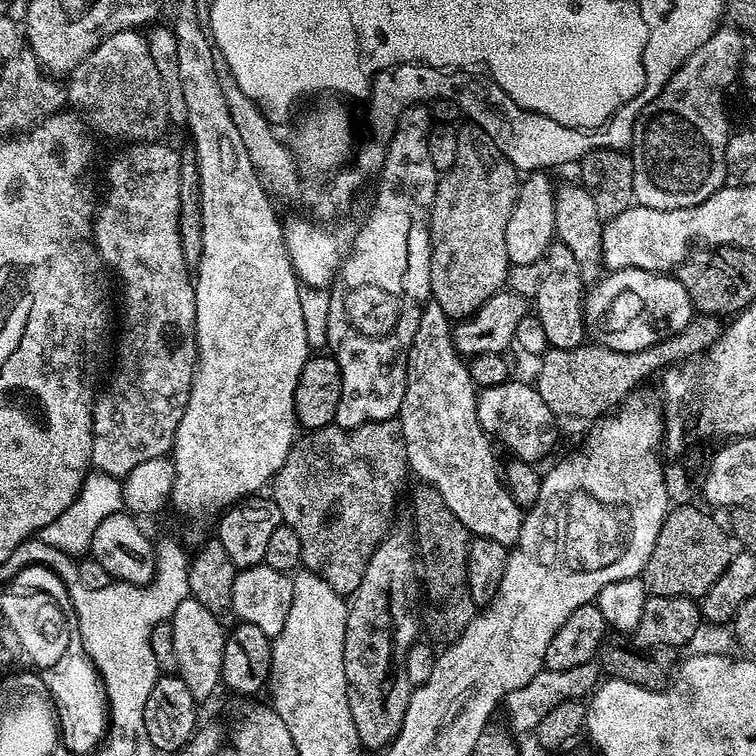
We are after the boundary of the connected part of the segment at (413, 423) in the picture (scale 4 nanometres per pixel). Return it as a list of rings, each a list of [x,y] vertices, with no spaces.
[[[434,302],[425,303],[420,309],[420,317],[418,318],[418,330],[414,330],[414,338],[412,345],[408,351],[408,369],[406,370],[406,394],[402,398],[402,406],[400,407],[399,421],[402,430],[402,438],[404,439],[404,449],[406,450],[406,458],[408,466],[413,477],[417,476],[417,481],[423,482],[427,487],[438,490],[438,494],[442,494],[442,502],[446,502],[446,506],[450,506],[450,510],[454,510],[458,522],[462,522],[462,526],[466,526],[466,530],[473,537],[481,536],[482,538],[490,538],[494,542],[505,546],[515,544],[520,527],[524,521],[524,512],[514,502],[514,498],[509,494],[508,489],[502,479],[501,469],[496,469],[496,456],[492,453],[494,449],[493,441],[487,432],[482,430],[482,426],[478,422],[478,410],[476,409],[476,397],[478,395],[478,387],[471,378],[471,370],[469,365],[462,359],[461,354],[456,351],[455,344],[452,341],[453,321],[442,310],[442,306],[438,306]]]

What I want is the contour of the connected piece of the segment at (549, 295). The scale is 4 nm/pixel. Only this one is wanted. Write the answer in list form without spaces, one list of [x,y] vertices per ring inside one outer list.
[[[553,242],[544,254],[542,269],[545,276],[541,278],[540,285],[536,288],[536,306],[534,302],[534,315],[537,322],[542,326],[544,339],[553,348],[576,348],[585,343],[584,328],[586,321],[584,318],[584,302],[586,299],[586,281],[580,272],[578,261],[574,258],[565,244]]]

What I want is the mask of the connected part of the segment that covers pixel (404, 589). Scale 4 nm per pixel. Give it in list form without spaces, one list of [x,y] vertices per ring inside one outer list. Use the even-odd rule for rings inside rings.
[[[395,521],[388,529],[387,535],[375,548],[367,563],[366,570],[358,587],[349,601],[346,620],[346,641],[343,643],[343,670],[346,671],[347,704],[350,706],[351,718],[358,732],[363,749],[383,751],[391,744],[401,729],[405,718],[406,706],[412,694],[412,683],[406,670],[409,650],[417,641],[420,632],[418,616],[412,608],[410,594],[414,572],[418,570],[418,553],[415,546],[415,531],[409,521]]]

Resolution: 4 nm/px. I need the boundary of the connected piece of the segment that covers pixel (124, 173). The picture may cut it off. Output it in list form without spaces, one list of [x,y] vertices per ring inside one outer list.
[[[136,142],[125,152],[120,152],[108,164],[108,189],[102,192],[102,199],[94,212],[92,238],[104,261],[107,271],[120,283],[120,296],[124,299],[124,313],[120,316],[120,345],[116,348],[116,369],[104,389],[99,389],[92,406],[92,462],[91,467],[115,478],[123,478],[150,458],[168,456],[172,451],[172,443],[178,430],[178,422],[182,422],[182,414],[186,410],[186,402],[190,398],[190,386],[196,373],[196,290],[190,267],[183,260],[182,242],[179,241],[179,151],[175,151],[165,142]]]

